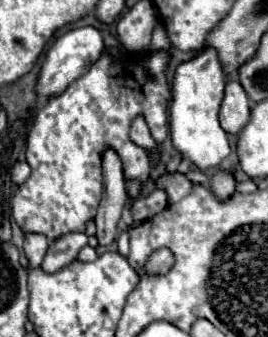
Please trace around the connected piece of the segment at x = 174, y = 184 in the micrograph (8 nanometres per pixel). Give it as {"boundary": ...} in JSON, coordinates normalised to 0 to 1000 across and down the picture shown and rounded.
{"boundary":[[[653,513],[653,519],[608,519],[593,531],[593,549],[586,555],[608,555],[623,567],[627,596],[638,605],[675,596],[690,579],[705,579],[720,567],[720,543],[675,519],[675,513]]]}

